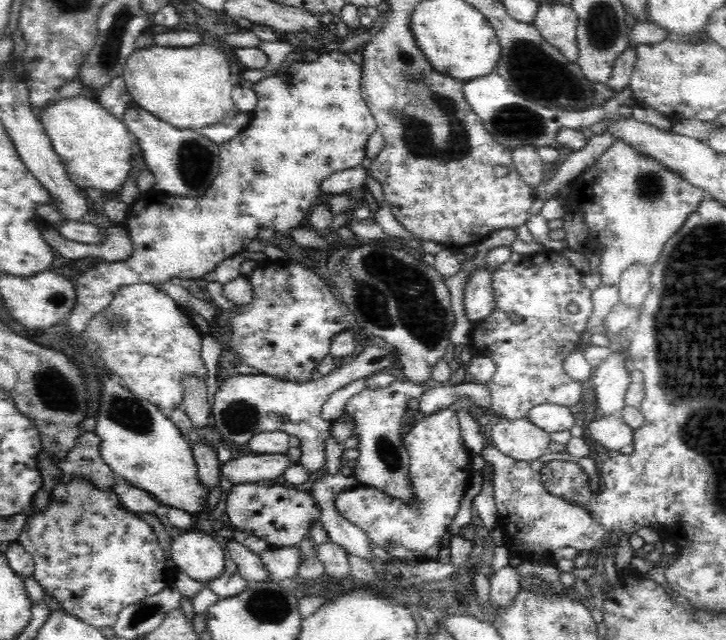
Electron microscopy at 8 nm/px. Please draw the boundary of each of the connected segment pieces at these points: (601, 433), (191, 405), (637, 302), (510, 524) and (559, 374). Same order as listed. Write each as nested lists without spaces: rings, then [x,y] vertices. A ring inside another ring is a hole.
[[[619,414],[598,416],[588,428],[590,436],[609,450],[620,450],[633,443],[635,429],[621,419]]]
[[[188,375],[181,380],[183,388],[183,406],[185,413],[198,430],[208,427],[209,405],[206,397],[206,381],[196,375]]]
[[[633,264],[623,270],[619,282],[619,301],[641,312],[645,297],[651,289],[651,265]]]
[[[488,446],[482,453],[484,460],[492,467],[492,492],[498,511],[496,528],[500,528],[505,536],[506,546],[519,553],[521,557],[534,564],[552,564],[553,552],[564,546],[572,546],[576,550],[592,551],[598,547],[607,533],[584,504],[572,503],[557,497],[544,488],[540,478],[541,469],[556,460],[574,462],[579,465],[589,478],[589,486],[593,492],[600,492],[602,477],[596,469],[596,462],[589,457],[578,458],[564,452],[545,452],[536,460],[516,460],[500,452],[496,447]]]
[[[544,250],[515,258],[515,266],[511,270],[498,269],[492,273],[492,288],[496,308],[483,321],[474,322],[470,332],[470,344],[475,356],[488,357],[496,363],[496,373],[487,382],[487,390],[491,399],[494,414],[505,420],[528,419],[532,408],[540,404],[552,403],[572,406],[580,400],[587,383],[574,380],[563,368],[566,358],[573,354],[580,345],[580,339],[586,330],[586,324],[592,320],[592,291],[580,283],[582,272],[572,262],[555,250]],[[576,304],[580,311],[570,314],[568,306]]]

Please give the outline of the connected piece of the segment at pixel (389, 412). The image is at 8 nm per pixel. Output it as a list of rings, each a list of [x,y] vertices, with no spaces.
[[[395,380],[384,388],[364,389],[351,397],[345,404],[344,413],[354,417],[355,428],[353,435],[358,437],[359,457],[353,469],[354,477],[362,484],[374,486],[392,496],[403,500],[404,504],[416,502],[416,491],[412,487],[409,473],[409,454],[403,447],[404,434],[402,427],[407,426],[404,416],[408,408],[408,398],[419,398],[426,390],[426,385],[419,385],[410,381]]]

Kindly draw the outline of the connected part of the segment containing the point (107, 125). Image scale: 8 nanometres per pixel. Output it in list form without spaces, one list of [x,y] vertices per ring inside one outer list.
[[[82,95],[60,98],[44,108],[39,119],[50,137],[54,151],[67,168],[68,177],[82,190],[90,187],[101,191],[117,190],[134,170],[133,135],[122,120],[116,118],[94,98]]]

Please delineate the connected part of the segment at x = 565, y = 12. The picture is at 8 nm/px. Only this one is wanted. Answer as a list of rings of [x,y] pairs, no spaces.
[[[542,2],[532,22],[540,34],[560,52],[576,63],[578,15],[570,2]]]

